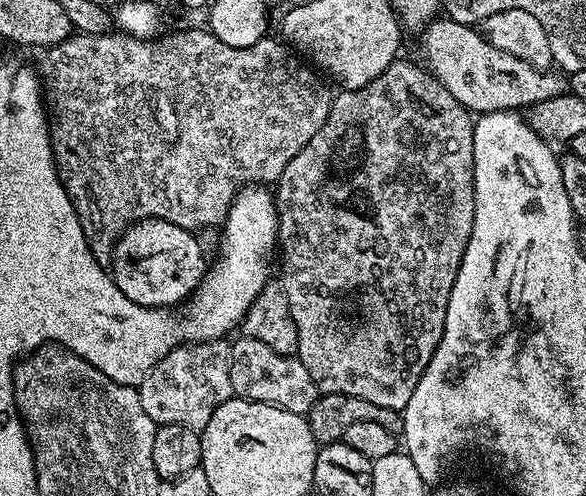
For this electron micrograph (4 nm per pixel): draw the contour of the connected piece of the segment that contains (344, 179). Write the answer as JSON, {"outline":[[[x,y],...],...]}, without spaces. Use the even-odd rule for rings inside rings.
{"outline":[[[397,58],[389,68],[382,70],[378,78],[374,78],[374,82],[361,88],[341,91],[333,99],[330,114],[326,122],[322,122],[318,134],[314,134],[314,138],[306,142],[303,150],[294,154],[294,158],[290,158],[274,188],[276,213],[280,215],[278,282],[284,288],[286,302],[290,302],[290,316],[294,318],[294,326],[298,326],[296,356],[316,379],[316,388],[321,394],[350,394],[354,398],[366,398],[366,402],[374,402],[374,406],[389,408],[398,413],[403,413],[406,402],[410,402],[414,386],[418,386],[426,366],[430,366],[430,358],[434,358],[434,350],[438,350],[438,342],[442,342],[450,290],[454,286],[454,278],[458,278],[458,266],[462,266],[462,254],[466,250],[474,226],[476,205],[476,187],[472,181],[473,113],[463,108],[458,98],[454,98],[454,94],[450,94],[446,86],[438,83],[427,67],[417,64]],[[352,291],[360,292],[356,296],[356,304],[368,323],[361,328],[347,328],[346,325],[340,324],[340,300],[335,296],[335,292]]]}

